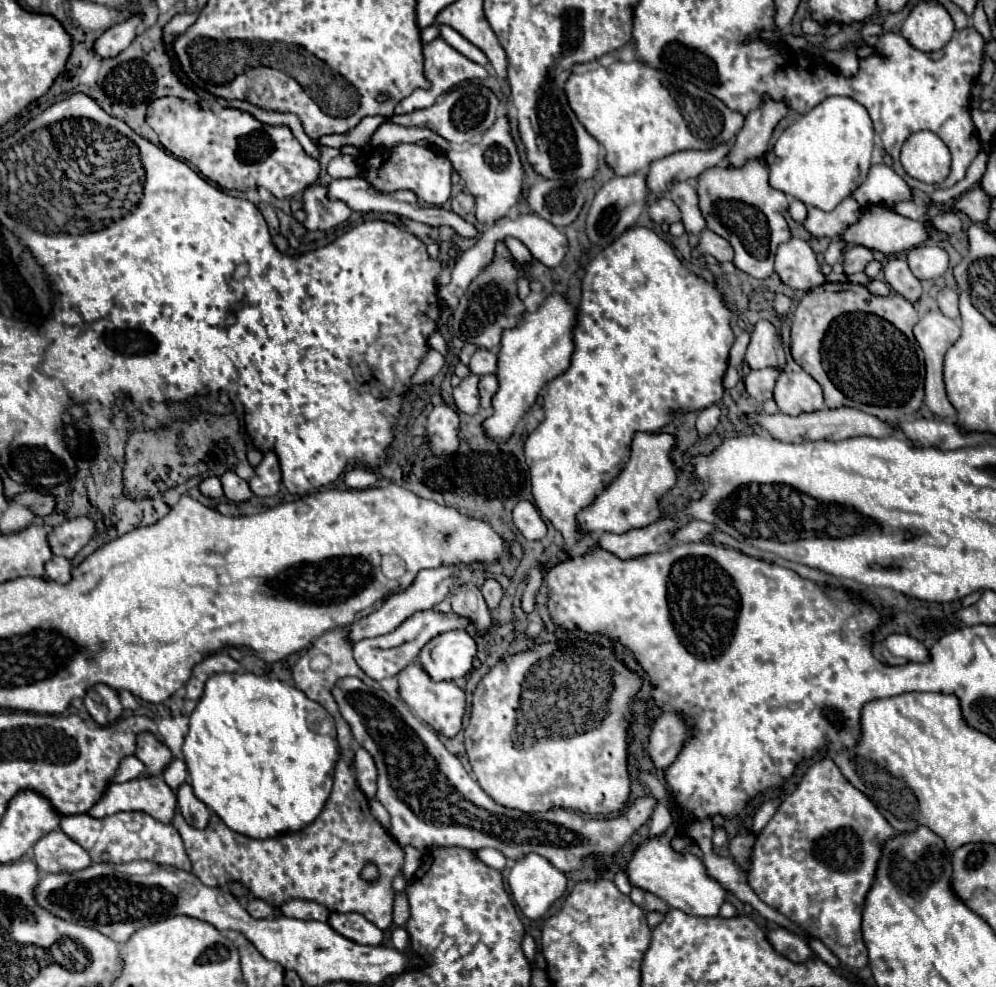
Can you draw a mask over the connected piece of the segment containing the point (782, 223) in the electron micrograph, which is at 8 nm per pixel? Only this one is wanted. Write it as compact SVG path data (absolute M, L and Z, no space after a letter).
M750 160L742 168L712 168L698 178L700 210L708 222L708 228L726 238L736 256L734 264L758 278L766 280L774 274L776 248L790 240L790 230L782 210L788 208L786 194L768 184L768 170L760 160Z

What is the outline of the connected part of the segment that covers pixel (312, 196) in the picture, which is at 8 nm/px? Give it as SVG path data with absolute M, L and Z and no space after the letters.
M312 184L304 192L304 204L306 220L304 228L308 230L328 230L340 222L344 222L352 210L342 200L330 200L328 198L328 186L326 184Z

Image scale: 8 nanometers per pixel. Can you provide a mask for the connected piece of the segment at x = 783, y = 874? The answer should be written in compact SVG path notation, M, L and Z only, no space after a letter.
M822 758L810 766L798 788L778 806L776 814L756 836L748 884L762 902L776 908L790 922L824 942L840 958L844 968L866 968L868 950L862 940L862 910L866 894L876 878L882 848L894 838L894 834L896 832L886 818L840 774L832 758Z

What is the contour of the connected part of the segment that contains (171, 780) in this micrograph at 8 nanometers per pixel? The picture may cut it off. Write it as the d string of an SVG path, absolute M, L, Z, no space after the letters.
M174 758L162 772L162 778L164 782L172 788L172 790L178 790L180 784L184 784L188 780L188 772L186 772L186 764L184 760L178 760Z

